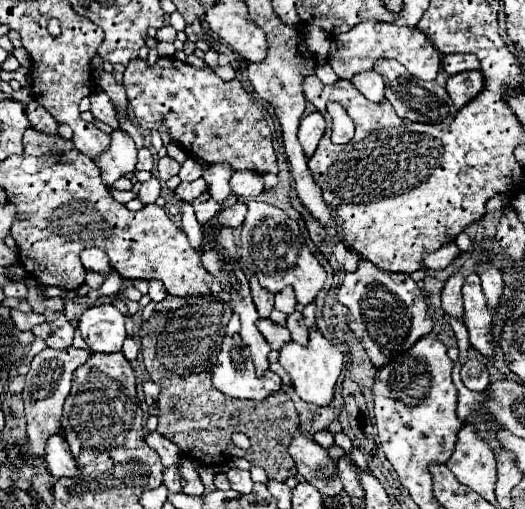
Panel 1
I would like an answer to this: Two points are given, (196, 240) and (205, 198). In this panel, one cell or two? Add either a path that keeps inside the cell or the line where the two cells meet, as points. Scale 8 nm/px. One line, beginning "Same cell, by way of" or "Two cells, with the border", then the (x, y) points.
Two cells, with the border (192, 205), (197, 220), (199, 221), (199, 224), (202, 224), (204, 227)

